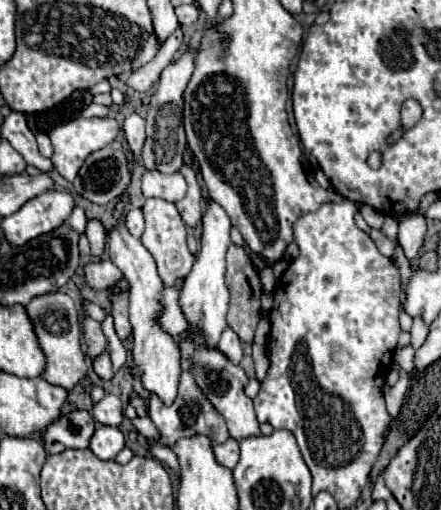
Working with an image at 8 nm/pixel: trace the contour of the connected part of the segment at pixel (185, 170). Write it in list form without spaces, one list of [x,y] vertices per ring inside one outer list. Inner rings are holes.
[[[183,163],[183,167],[179,169],[179,173],[185,177],[189,189],[187,189],[187,195],[177,201],[177,209],[183,217],[183,221],[189,225],[189,227],[195,227],[199,221],[201,221],[201,213],[203,213],[203,195],[201,195],[201,187],[197,183],[197,177],[195,177],[195,171]]]

